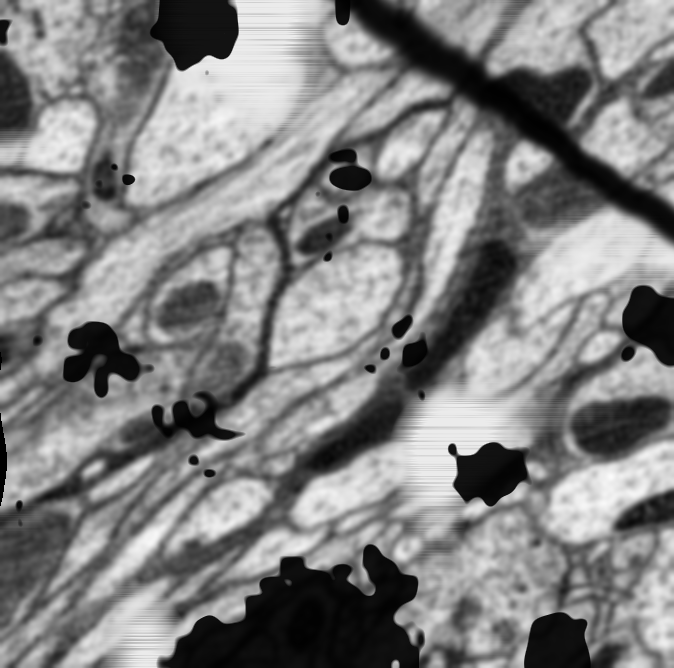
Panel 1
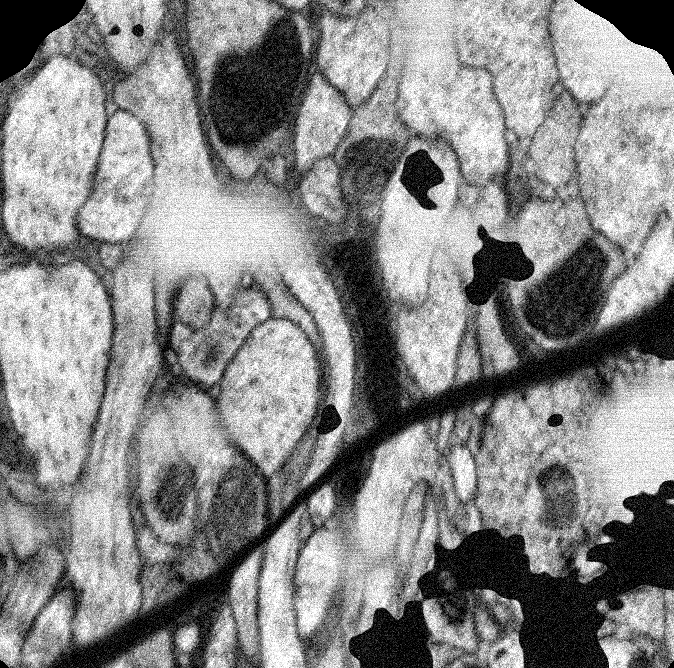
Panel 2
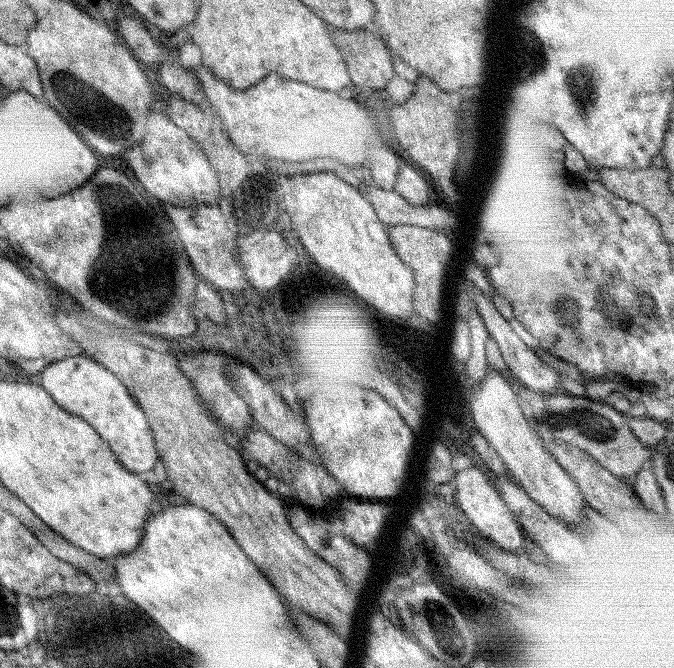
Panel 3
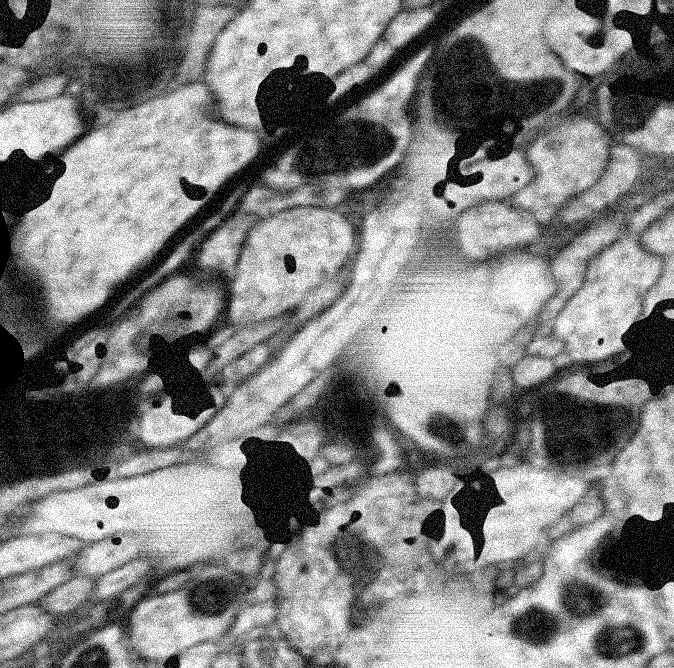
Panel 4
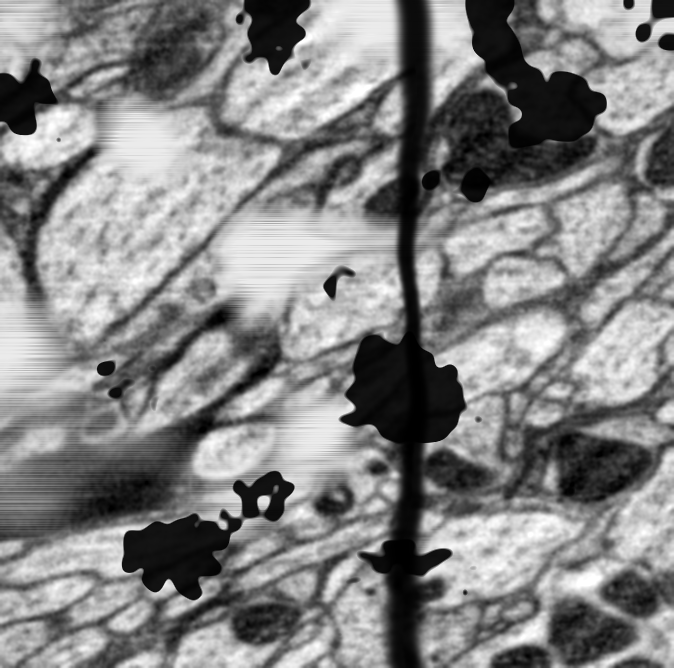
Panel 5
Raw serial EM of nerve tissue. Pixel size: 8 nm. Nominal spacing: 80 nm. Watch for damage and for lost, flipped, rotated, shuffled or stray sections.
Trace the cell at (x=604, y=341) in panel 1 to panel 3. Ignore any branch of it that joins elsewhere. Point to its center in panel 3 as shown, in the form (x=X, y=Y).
(x=412, y=185)

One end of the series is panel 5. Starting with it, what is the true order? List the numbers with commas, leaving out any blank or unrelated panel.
5, 4, 3, 2, 1

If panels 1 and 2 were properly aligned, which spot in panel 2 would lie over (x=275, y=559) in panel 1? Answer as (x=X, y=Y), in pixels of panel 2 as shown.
(x=388, y=583)

